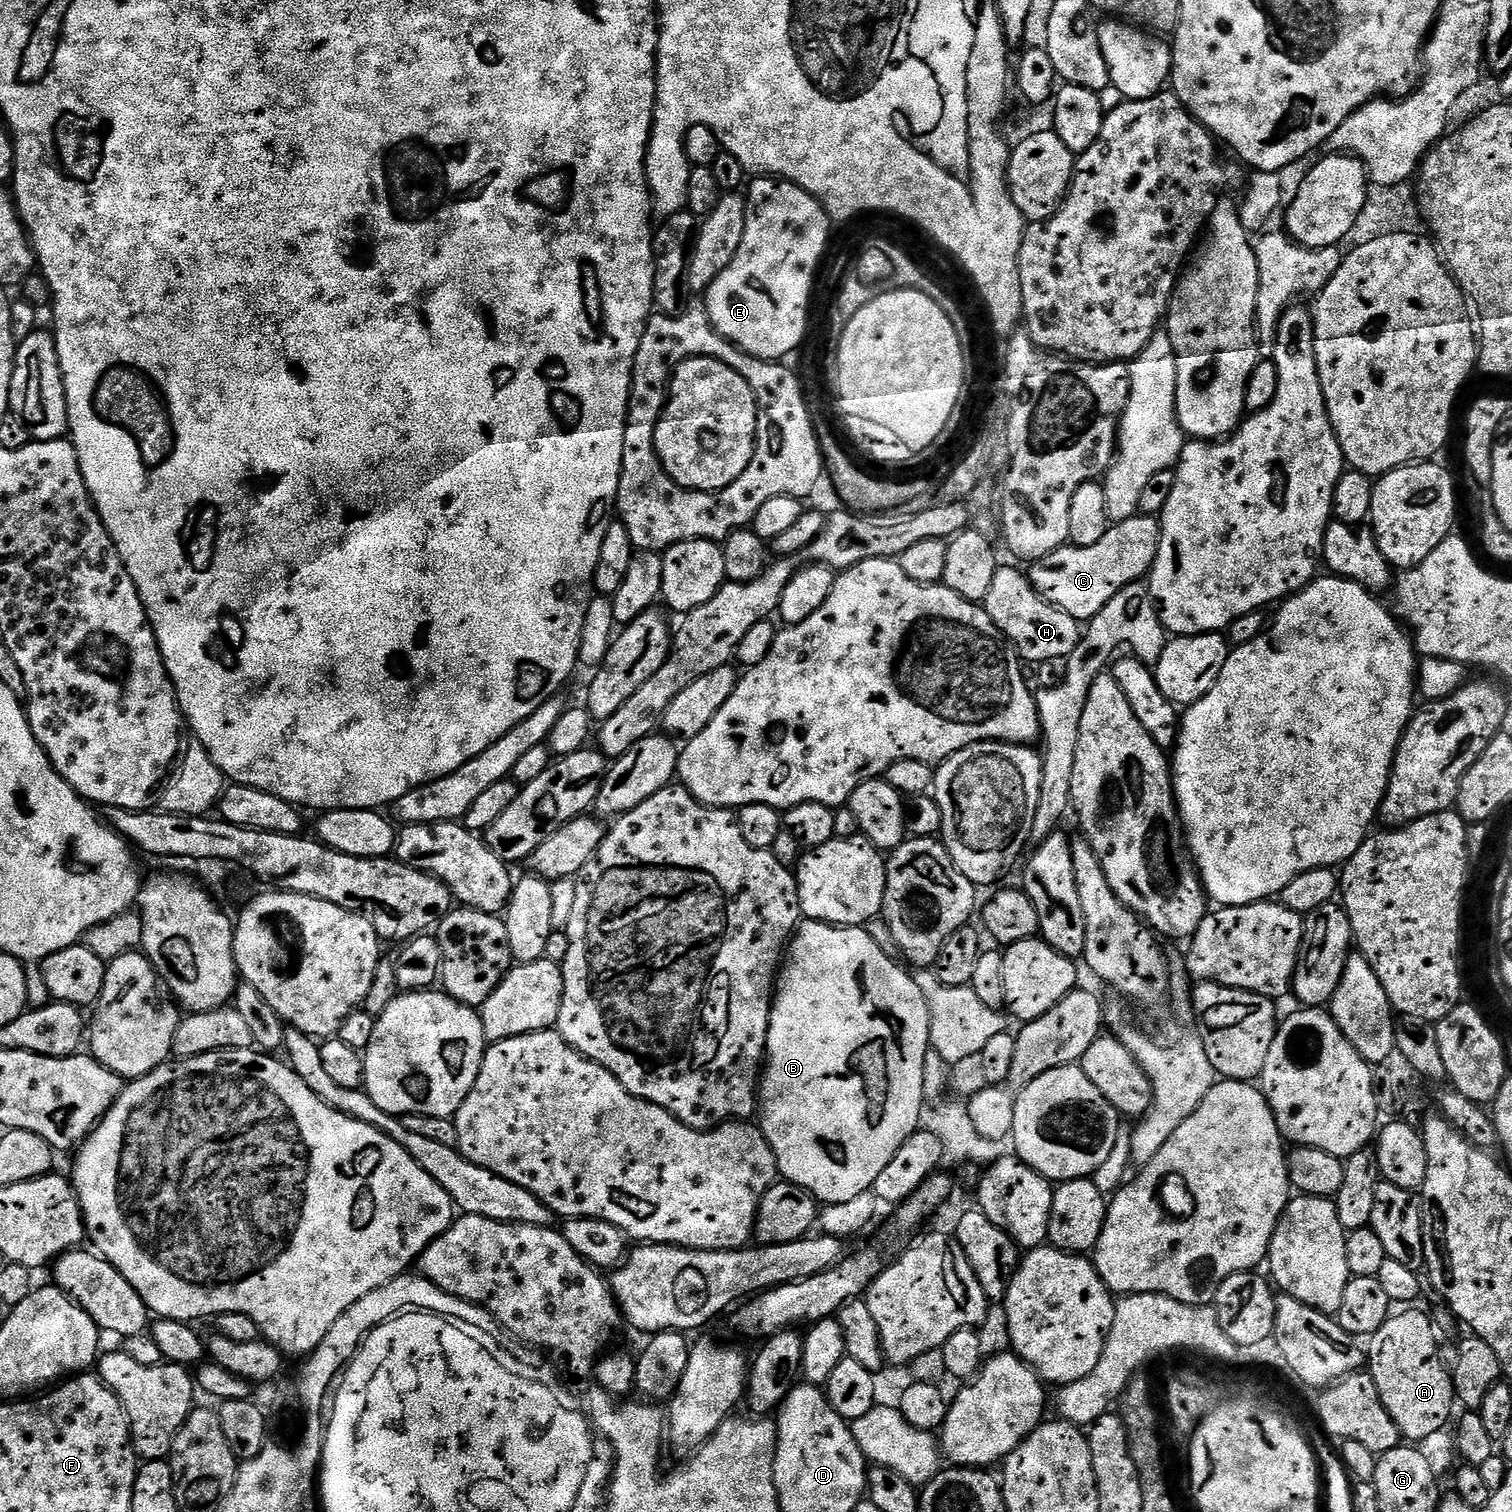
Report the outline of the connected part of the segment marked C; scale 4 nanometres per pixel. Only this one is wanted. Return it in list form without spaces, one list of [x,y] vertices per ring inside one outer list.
[[[1137,514],[1121,524],[1112,524],[1094,546],[1065,546],[1046,554],[1046,558],[1031,561],[1032,569],[1027,569],[1026,575],[1043,600],[1074,619],[1087,622],[1100,613],[1122,586],[1143,581],[1151,573],[1159,549],[1159,519]]]

